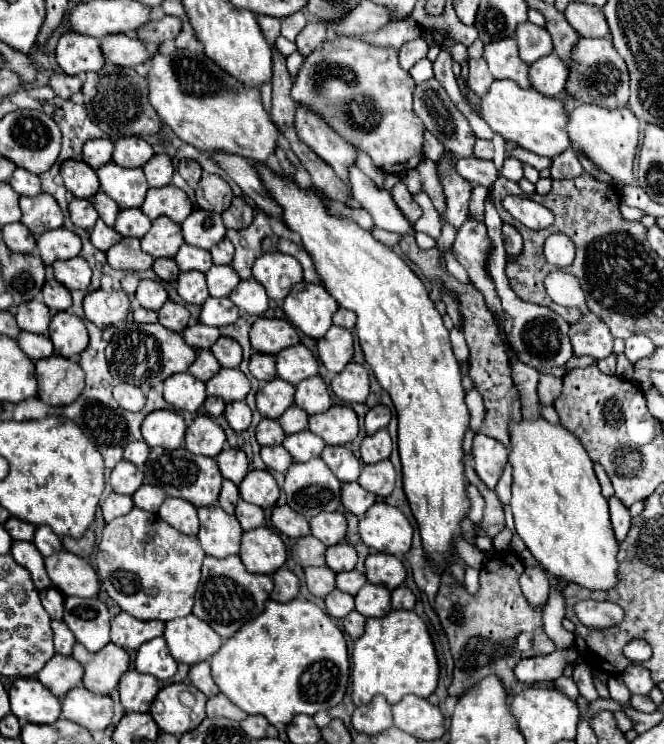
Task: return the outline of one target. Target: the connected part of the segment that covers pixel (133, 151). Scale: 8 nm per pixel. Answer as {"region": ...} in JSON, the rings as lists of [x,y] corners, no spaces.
{"region":[[[125,136],[115,142],[113,162],[123,168],[141,168],[153,154],[153,148],[143,138]]]}

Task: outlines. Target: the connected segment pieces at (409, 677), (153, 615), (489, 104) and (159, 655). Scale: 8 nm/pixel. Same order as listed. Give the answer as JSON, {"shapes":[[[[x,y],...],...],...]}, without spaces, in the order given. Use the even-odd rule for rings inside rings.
{"shapes":[[[[391,610],[383,618],[369,618],[363,636],[355,640],[351,658],[351,696],[355,706],[371,702],[375,694],[383,694],[389,704],[397,704],[407,694],[429,698],[437,688],[439,664],[435,648],[425,622],[413,610]]],[[[133,508],[129,514],[111,520],[99,542],[97,552],[97,570],[99,580],[105,586],[107,594],[121,606],[123,612],[139,618],[139,620],[173,620],[179,616],[191,614],[193,596],[201,578],[201,564],[205,552],[199,546],[197,536],[187,536],[173,526],[169,526],[159,514],[145,512],[141,508]]],[[[495,80],[491,90],[481,98],[481,108],[483,120],[491,126],[493,132],[499,132],[505,140],[513,140],[529,152],[555,158],[571,148],[571,138],[567,134],[569,114],[563,100],[559,98],[547,98],[535,88],[519,88],[511,80]]],[[[153,638],[137,650],[135,670],[141,674],[151,674],[159,680],[169,680],[177,672],[177,662],[169,654],[165,638]]]]}

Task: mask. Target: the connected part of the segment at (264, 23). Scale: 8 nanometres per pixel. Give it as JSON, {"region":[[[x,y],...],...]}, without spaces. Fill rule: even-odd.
{"region":[[[259,16],[259,26],[263,30],[263,36],[265,40],[269,42],[269,46],[275,44],[277,36],[279,36],[279,28],[281,28],[281,20],[279,18],[273,18],[273,16]]]}

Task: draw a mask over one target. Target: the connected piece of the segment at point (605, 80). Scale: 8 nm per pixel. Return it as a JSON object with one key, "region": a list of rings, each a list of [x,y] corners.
{"region":[[[581,38],[571,54],[567,92],[581,102],[595,102],[607,108],[625,106],[629,100],[629,74],[611,38]]]}

